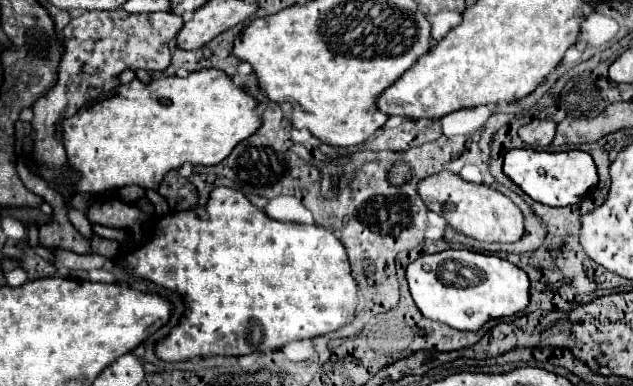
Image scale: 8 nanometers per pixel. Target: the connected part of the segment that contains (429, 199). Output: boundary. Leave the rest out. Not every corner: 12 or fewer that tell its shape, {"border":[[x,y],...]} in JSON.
{"border":[[452,172],[416,186],[428,210],[480,242],[516,242],[518,206]]}

